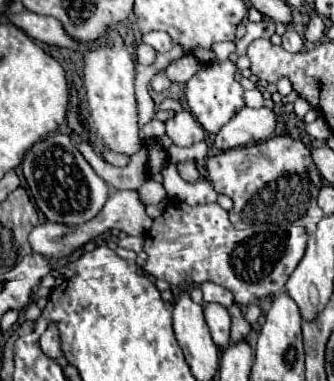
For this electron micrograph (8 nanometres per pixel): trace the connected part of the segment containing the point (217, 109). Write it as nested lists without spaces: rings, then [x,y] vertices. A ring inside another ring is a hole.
[[[232,60],[218,61],[217,65],[205,67],[201,73],[193,75],[187,81],[185,95],[187,95],[189,109],[193,111],[195,119],[203,125],[207,133],[217,133],[233,115],[237,115],[245,107],[243,87],[235,81],[235,72],[237,72],[237,66]]]

